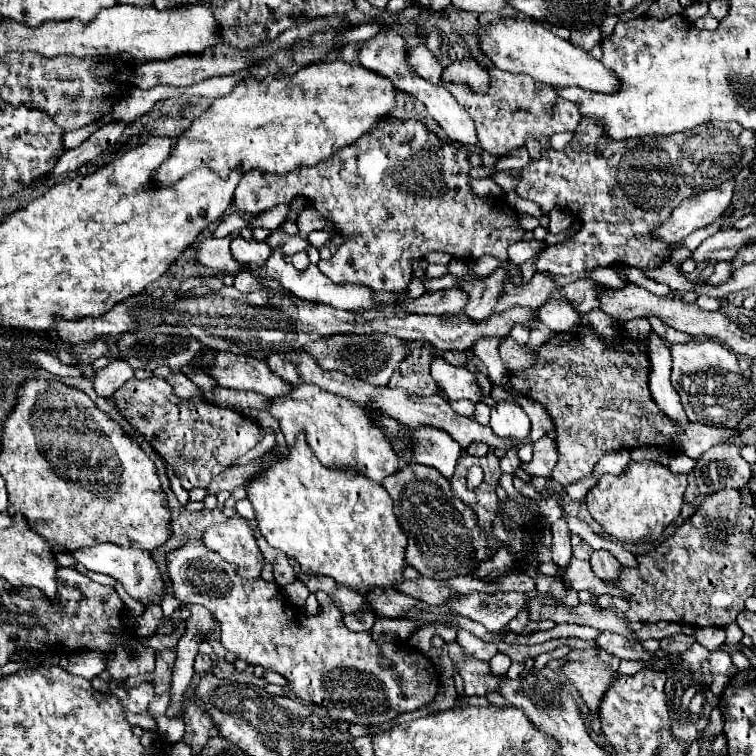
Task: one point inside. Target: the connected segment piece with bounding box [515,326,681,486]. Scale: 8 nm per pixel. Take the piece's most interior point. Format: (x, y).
(597, 394)

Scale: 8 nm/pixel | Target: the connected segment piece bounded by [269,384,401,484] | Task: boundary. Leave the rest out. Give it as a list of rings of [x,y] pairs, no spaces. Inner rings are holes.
[[[315,384],[293,386],[289,396],[275,398],[271,402],[269,412],[279,420],[281,432],[285,434],[289,446],[293,446],[295,436],[303,432],[313,454],[327,468],[353,470],[377,484],[381,484],[385,476],[391,476],[395,474],[395,470],[401,468],[397,454],[393,452],[387,436],[383,434],[383,428],[379,428],[367,416],[367,412],[363,412],[363,408],[353,402],[341,400],[339,396],[325,392]]]

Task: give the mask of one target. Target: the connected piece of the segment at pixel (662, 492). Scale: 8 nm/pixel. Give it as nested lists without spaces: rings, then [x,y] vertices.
[[[629,462],[619,476],[603,474],[601,480],[589,490],[585,504],[593,520],[601,524],[607,536],[621,542],[643,542],[649,538],[655,542],[681,514],[685,488],[687,476],[671,474],[667,466],[657,462]]]

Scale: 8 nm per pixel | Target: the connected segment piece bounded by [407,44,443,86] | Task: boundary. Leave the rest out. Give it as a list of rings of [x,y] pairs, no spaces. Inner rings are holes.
[[[423,44],[407,50],[407,64],[411,64],[411,68],[415,68],[415,72],[419,72],[419,76],[423,80],[429,80],[435,86],[441,84],[443,68],[437,62],[437,58]]]

